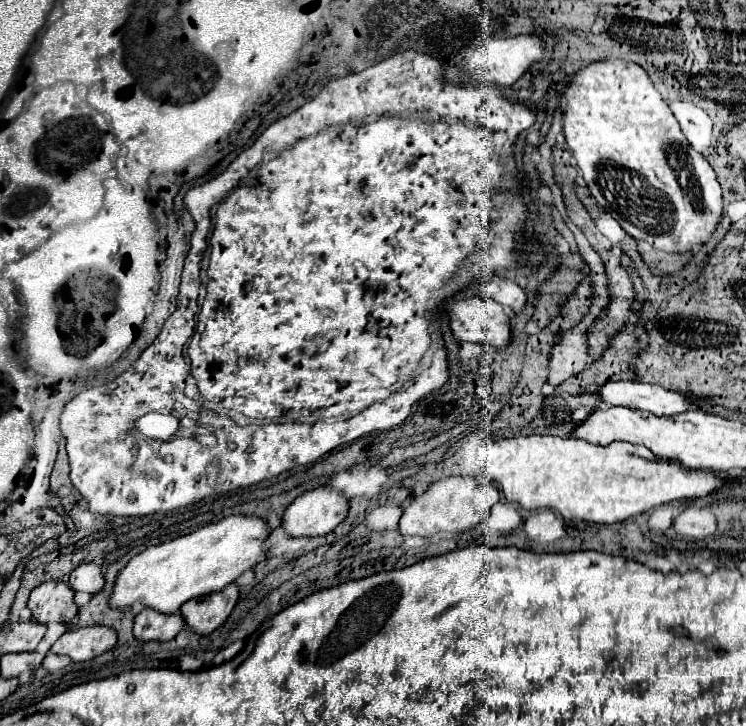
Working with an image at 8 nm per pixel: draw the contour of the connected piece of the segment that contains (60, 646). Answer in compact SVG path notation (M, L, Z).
M81 627L75 631L67 631L61 635L55 645L51 647L51 653L55 655L67 655L75 663L89 661L109 649L117 643L117 635L113 629L107 627Z

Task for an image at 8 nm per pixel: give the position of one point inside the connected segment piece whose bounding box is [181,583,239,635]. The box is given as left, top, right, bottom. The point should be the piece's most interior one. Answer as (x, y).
(204, 615)

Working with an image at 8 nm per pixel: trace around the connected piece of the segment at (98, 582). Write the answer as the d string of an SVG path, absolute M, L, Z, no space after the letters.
M83 563L79 565L71 577L69 577L69 585L73 591L85 591L85 593L99 593L105 585L105 579L103 579L103 571L99 565L95 563Z

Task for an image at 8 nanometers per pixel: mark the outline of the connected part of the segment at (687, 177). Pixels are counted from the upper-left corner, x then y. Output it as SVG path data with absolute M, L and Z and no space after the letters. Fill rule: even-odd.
M623 59L589 63L575 75L573 83L565 87L561 107L565 109L563 131L567 145L589 183L591 195L633 239L645 241L665 253L687 253L695 245L711 239L723 217L721 187L715 171L707 159L689 145L669 105L661 99L643 67Z

